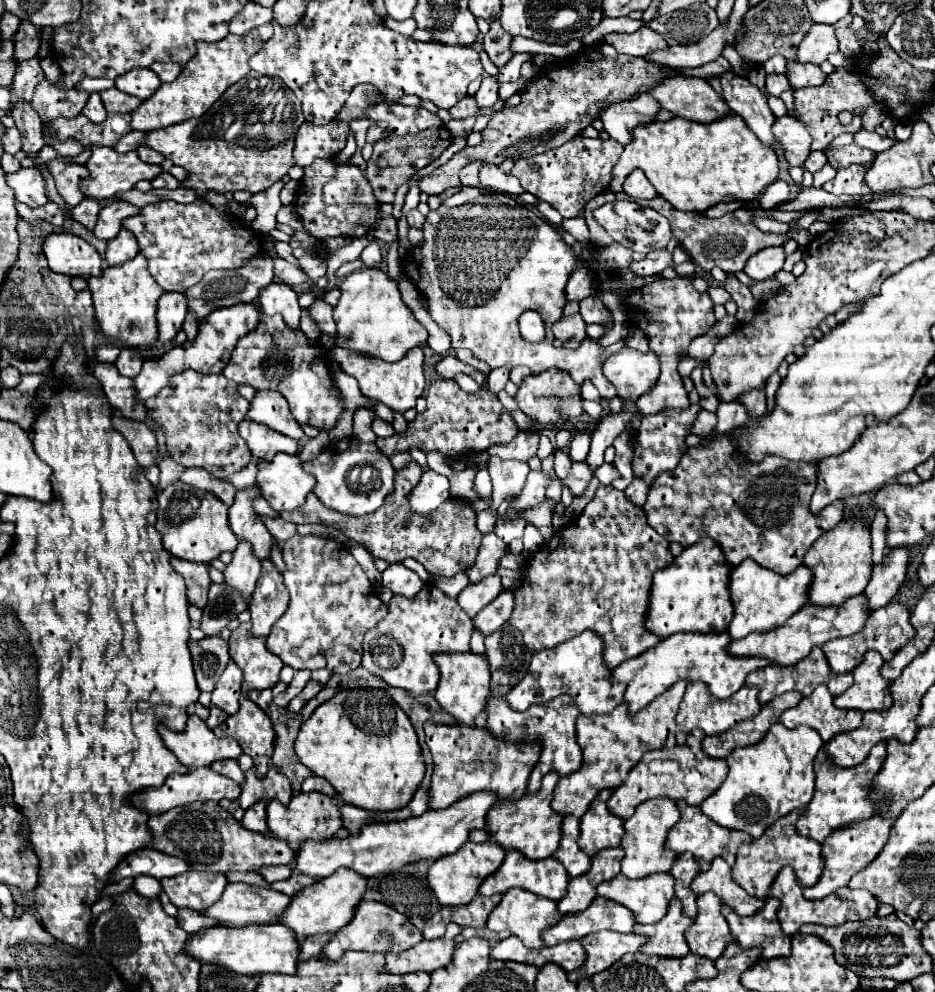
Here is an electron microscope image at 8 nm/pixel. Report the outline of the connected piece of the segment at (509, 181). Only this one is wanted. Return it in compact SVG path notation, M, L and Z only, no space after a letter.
M483 164L481 172L479 172L479 182L481 182L483 190L493 190L493 192L515 196L519 196L523 192L517 178L513 178L511 174L503 172L491 164Z

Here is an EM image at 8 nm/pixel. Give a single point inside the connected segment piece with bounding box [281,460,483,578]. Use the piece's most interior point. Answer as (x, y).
(446, 542)

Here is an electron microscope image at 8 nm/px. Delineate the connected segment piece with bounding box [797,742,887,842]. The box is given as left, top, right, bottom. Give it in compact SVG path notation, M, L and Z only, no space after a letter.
M879 742L879 746L873 746L867 760L855 766L855 770L839 770L839 766L831 766L831 762L827 762L827 754L823 754L823 748L821 748L821 752L815 758L815 776L817 776L815 796L805 808L805 812L799 816L797 832L817 842L823 842L833 830L849 822L859 822L859 820L875 816L875 806L867 802L867 794L871 794L871 782L875 774L879 772L879 766L883 766L883 754L887 754L885 748L887 748L885 742Z

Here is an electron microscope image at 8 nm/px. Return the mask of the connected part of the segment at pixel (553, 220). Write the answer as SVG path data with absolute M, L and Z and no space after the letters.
M539 200L539 202L537 202L537 210L539 210L539 212L545 216L545 220L547 220L549 224L553 224L553 226L559 226L561 220L563 220L561 214L559 214L553 206L549 206L547 202L541 202L541 200Z

